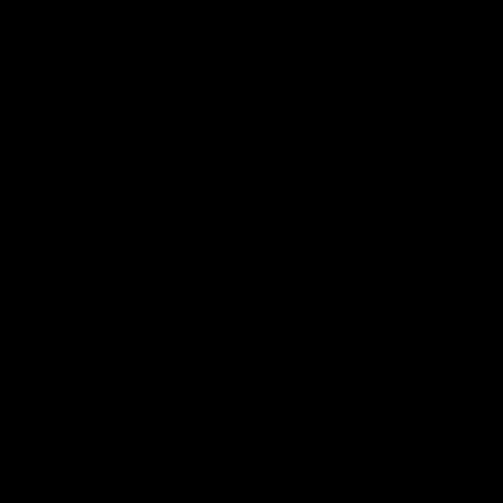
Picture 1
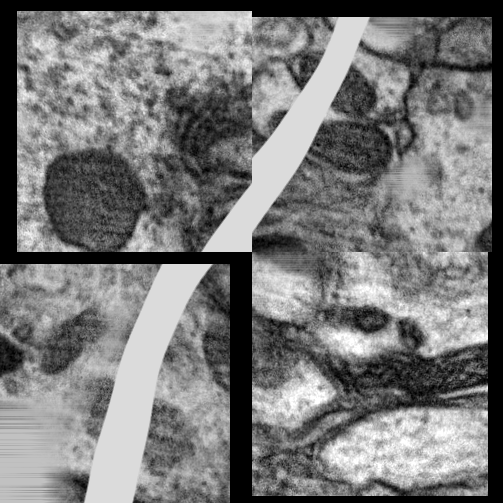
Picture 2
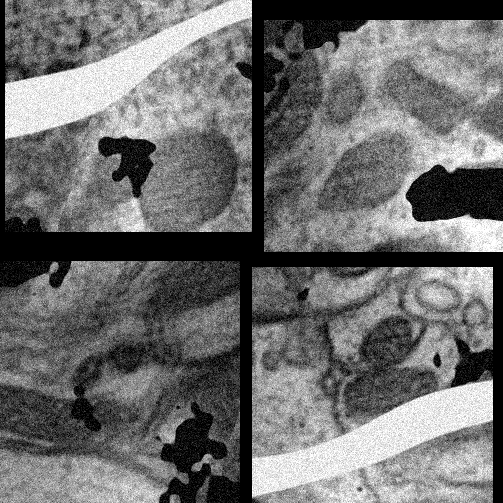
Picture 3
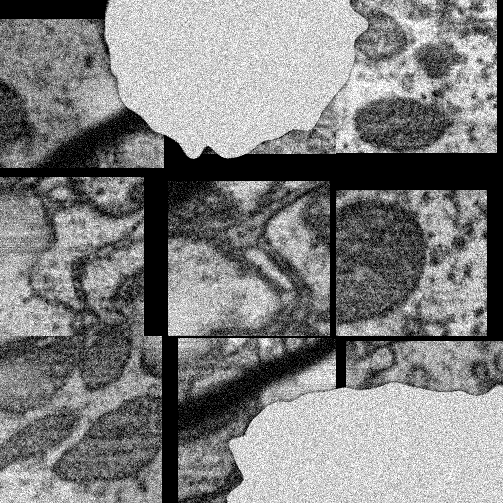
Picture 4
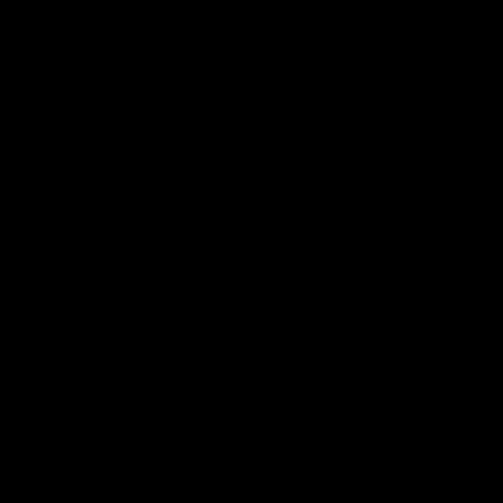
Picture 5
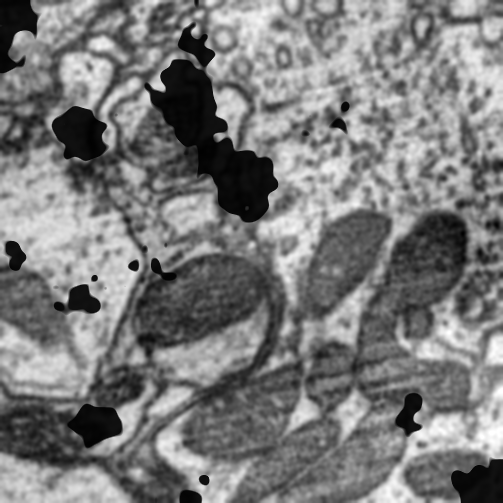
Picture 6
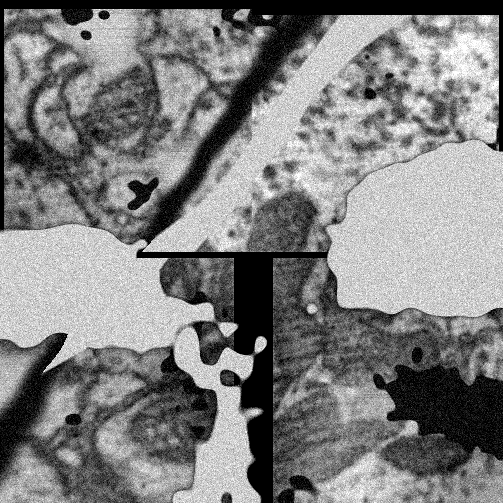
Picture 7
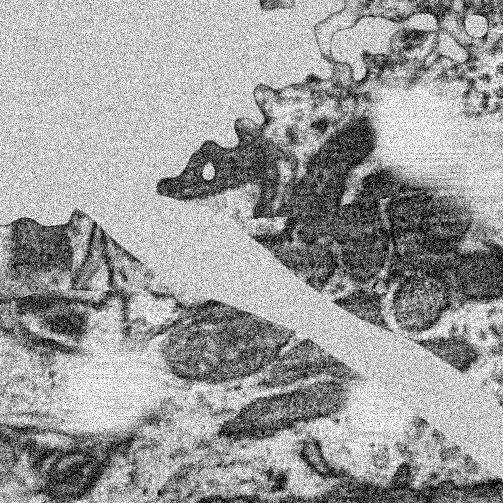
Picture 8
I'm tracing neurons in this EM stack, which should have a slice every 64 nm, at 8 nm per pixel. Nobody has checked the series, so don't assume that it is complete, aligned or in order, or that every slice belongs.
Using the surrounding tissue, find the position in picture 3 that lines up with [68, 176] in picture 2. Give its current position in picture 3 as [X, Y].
[211, 151]

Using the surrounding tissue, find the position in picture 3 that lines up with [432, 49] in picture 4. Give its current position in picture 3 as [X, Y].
[499, 111]

